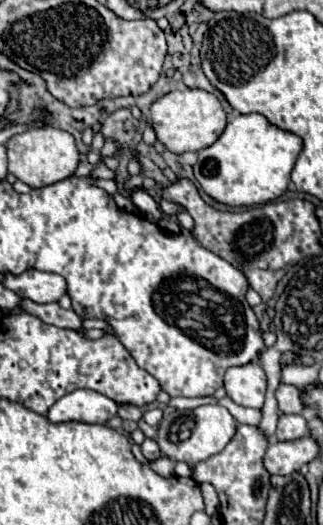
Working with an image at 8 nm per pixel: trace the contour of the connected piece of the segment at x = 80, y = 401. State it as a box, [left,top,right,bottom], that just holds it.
[47,390,119,424]

